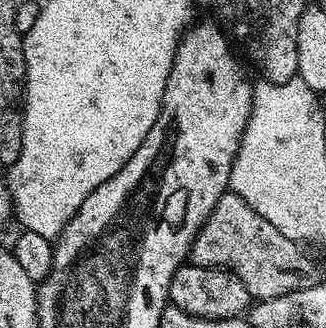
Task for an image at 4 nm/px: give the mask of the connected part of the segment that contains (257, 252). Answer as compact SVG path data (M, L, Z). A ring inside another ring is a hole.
M229 190L217 200L215 210L211 210L211 214L205 219L205 225L193 237L191 260L192 263L199 266L226 268L229 272L234 272L239 278L239 282L243 282L243 286L247 286L250 297L254 301L258 301L285 296L289 292L296 292L306 287L305 256L300 251L304 252L297 241L283 238L283 234L279 234L279 230L275 230L275 226L271 226L271 222L267 222L267 218L255 214L255 210L251 210L251 206L247 206L247 202L243 202L243 198L239 198L232 190Z

